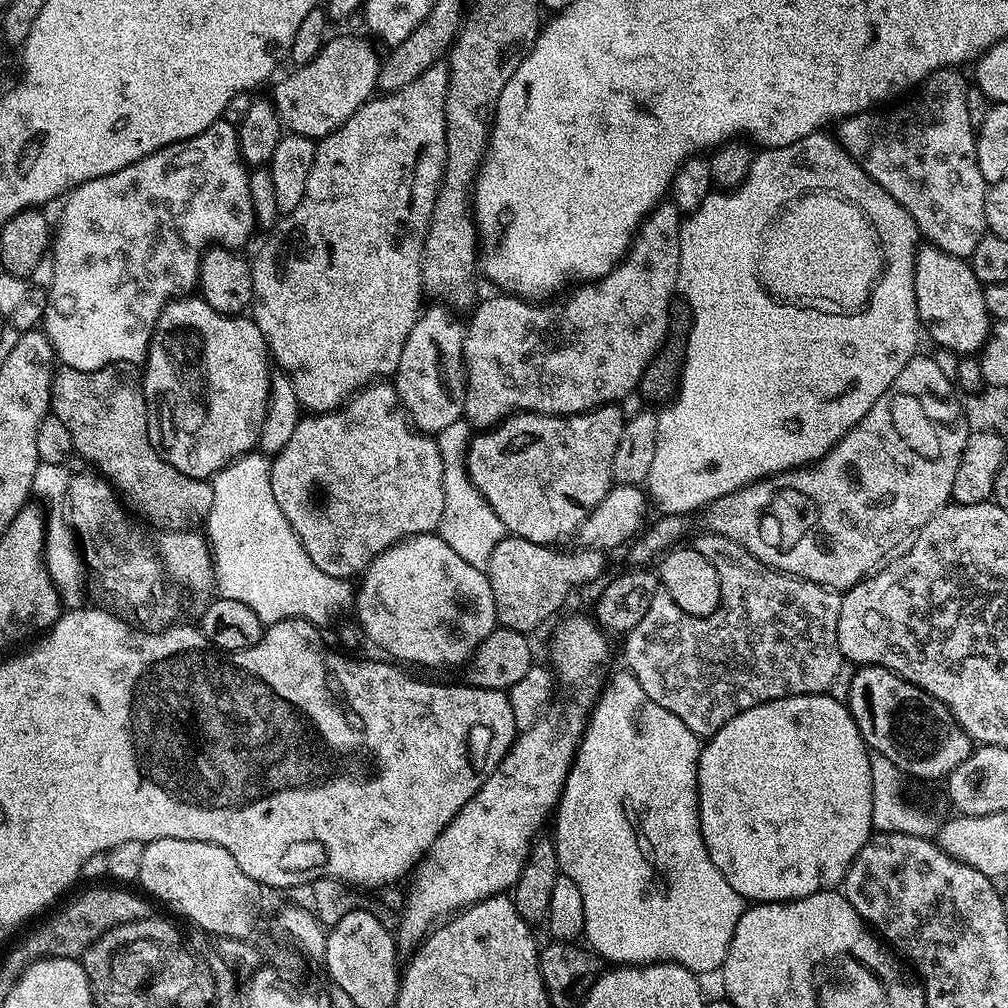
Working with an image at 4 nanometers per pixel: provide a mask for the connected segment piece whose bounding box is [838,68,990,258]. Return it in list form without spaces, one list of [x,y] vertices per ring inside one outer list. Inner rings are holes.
[[[940,68],[937,72],[932,72],[926,79],[915,89],[913,98],[909,104],[904,104],[901,108],[896,108],[893,112],[880,112],[884,110],[869,110],[860,112],[857,116],[849,116],[839,121],[838,139],[840,145],[851,154],[854,162],[857,163],[861,173],[865,172],[867,179],[880,192],[890,194],[890,198],[894,198],[904,209],[910,214],[910,218],[914,218],[916,229],[919,230],[921,237],[931,247],[940,248],[946,254],[951,256],[959,256],[961,258],[971,257],[973,250],[978,246],[980,239],[986,235],[988,223],[986,222],[986,194],[990,185],[982,178],[982,170],[978,170],[978,158],[976,157],[976,128],[972,126],[970,120],[970,110],[967,108],[969,81],[964,81],[963,71],[956,68]]]

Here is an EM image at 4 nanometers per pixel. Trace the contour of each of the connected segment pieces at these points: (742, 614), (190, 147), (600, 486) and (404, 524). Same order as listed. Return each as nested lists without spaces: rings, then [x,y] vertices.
[[[709,532],[702,534],[692,542],[692,547],[702,554],[717,571],[720,579],[720,604],[717,609],[705,618],[692,617],[680,610],[665,594],[657,594],[650,602],[645,617],[623,637],[622,641],[624,641],[624,660],[628,663],[625,664],[627,671],[632,672],[634,678],[638,678],[638,686],[642,686],[646,698],[650,698],[655,704],[662,706],[662,710],[670,710],[670,714],[682,718],[682,722],[686,722],[686,726],[690,726],[690,730],[695,736],[707,738],[713,736],[718,730],[722,730],[722,726],[726,726],[726,722],[730,722],[730,718],[759,704],[765,704],[771,700],[781,700],[787,696],[814,696],[829,691],[836,676],[842,671],[842,657],[838,650],[838,614],[840,613],[841,593],[831,588],[823,588],[821,584],[815,584],[797,576],[787,576],[785,572],[777,572],[776,569],[768,567],[758,558],[754,558],[733,540],[727,540],[725,536]]]
[[[221,118],[211,124],[202,134],[180,140],[176,144],[166,146],[114,174],[106,174],[102,178],[87,180],[84,184],[77,184],[67,193],[63,201],[64,209],[60,212],[60,225],[55,225],[54,235],[50,243],[50,259],[53,262],[53,280],[46,291],[48,305],[44,311],[42,331],[52,343],[57,361],[65,368],[77,368],[83,372],[93,372],[99,368],[106,368],[118,362],[130,362],[137,366],[143,365],[148,358],[148,344],[156,329],[158,318],[162,310],[171,300],[178,300],[189,295],[197,287],[200,278],[200,259],[213,246],[243,249],[243,244],[252,236],[252,228],[257,227],[254,206],[250,202],[250,186],[248,185],[249,169],[244,159],[240,157],[240,142],[237,125],[229,124]]]
[[[605,404],[602,408],[592,408],[588,412],[578,413],[577,416],[544,416],[541,412],[517,412],[515,416],[507,416],[491,430],[477,431],[468,441],[468,455],[464,457],[464,465],[468,468],[470,482],[474,482],[482,498],[486,498],[490,510],[498,514],[505,533],[529,539],[530,542],[556,546],[559,545],[557,544],[559,540],[564,540],[567,536],[575,537],[579,533],[582,522],[586,522],[592,509],[598,506],[598,502],[602,502],[602,498],[606,498],[606,494],[614,486],[612,478],[614,450],[618,450],[618,438],[622,438],[625,419],[626,412],[623,412],[616,404]]]
[[[373,382],[367,388],[361,388],[351,400],[337,408],[335,412],[305,415],[298,422],[298,426],[294,426],[294,435],[290,438],[290,442],[286,442],[286,446],[282,446],[278,455],[271,457],[270,460],[270,486],[274,502],[278,502],[278,510],[286,514],[286,522],[290,522],[294,534],[298,534],[306,554],[310,554],[310,562],[314,562],[314,566],[318,566],[322,574],[343,580],[359,577],[368,564],[374,558],[378,558],[378,554],[385,552],[391,544],[407,540],[410,536],[426,536],[439,529],[444,509],[443,473],[442,454],[435,439],[431,435],[413,429],[407,412],[400,407],[395,387],[388,382]]]

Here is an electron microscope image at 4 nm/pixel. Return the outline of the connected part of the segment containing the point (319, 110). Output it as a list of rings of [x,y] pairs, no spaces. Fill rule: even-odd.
[[[334,36],[325,39],[313,60],[297,67],[300,68],[297,72],[290,73],[272,88],[270,99],[276,105],[281,125],[291,135],[305,136],[317,142],[323,140],[341,128],[354,110],[373,99],[377,91],[376,79],[382,63],[381,53],[376,53],[377,45],[360,36]]]

